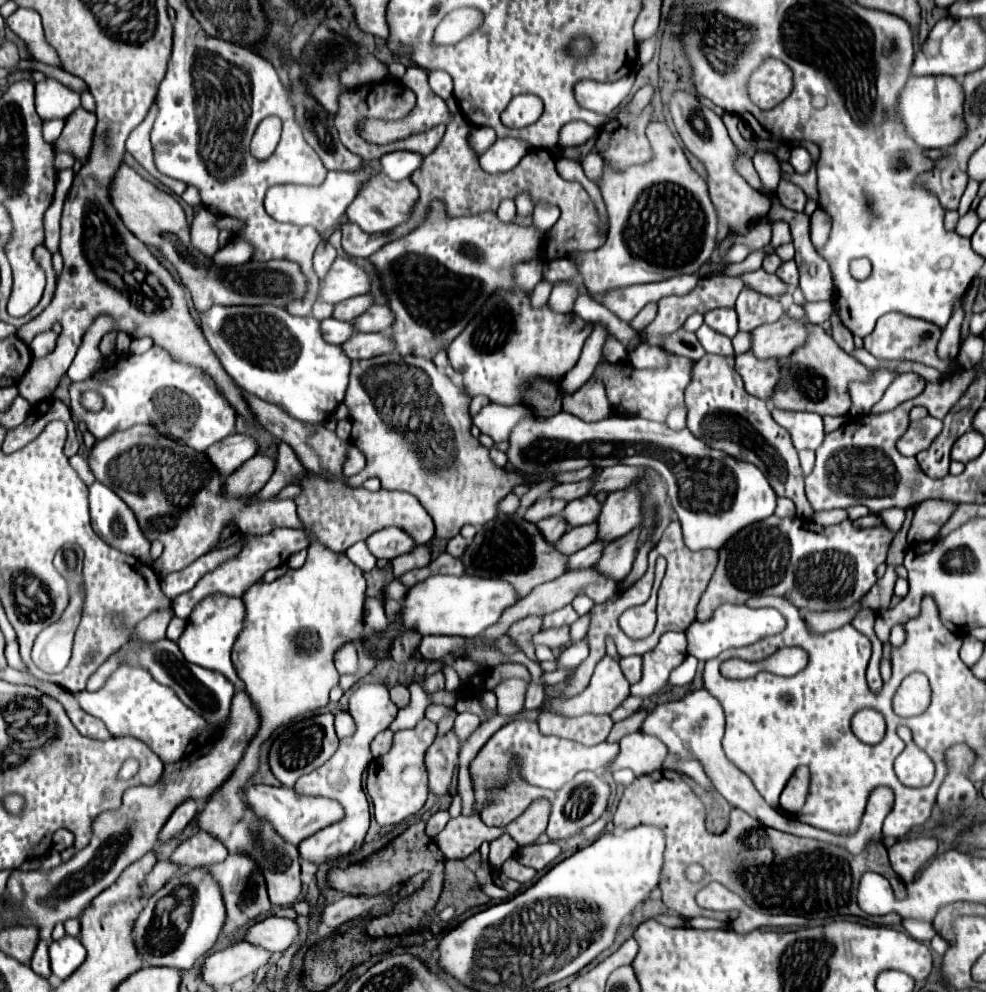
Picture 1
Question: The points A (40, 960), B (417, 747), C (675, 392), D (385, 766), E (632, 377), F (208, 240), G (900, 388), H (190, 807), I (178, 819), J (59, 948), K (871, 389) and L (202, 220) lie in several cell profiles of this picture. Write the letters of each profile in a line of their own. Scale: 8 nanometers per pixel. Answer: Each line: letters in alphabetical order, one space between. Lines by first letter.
A
B D
C E
F L
G
H I
J
K

